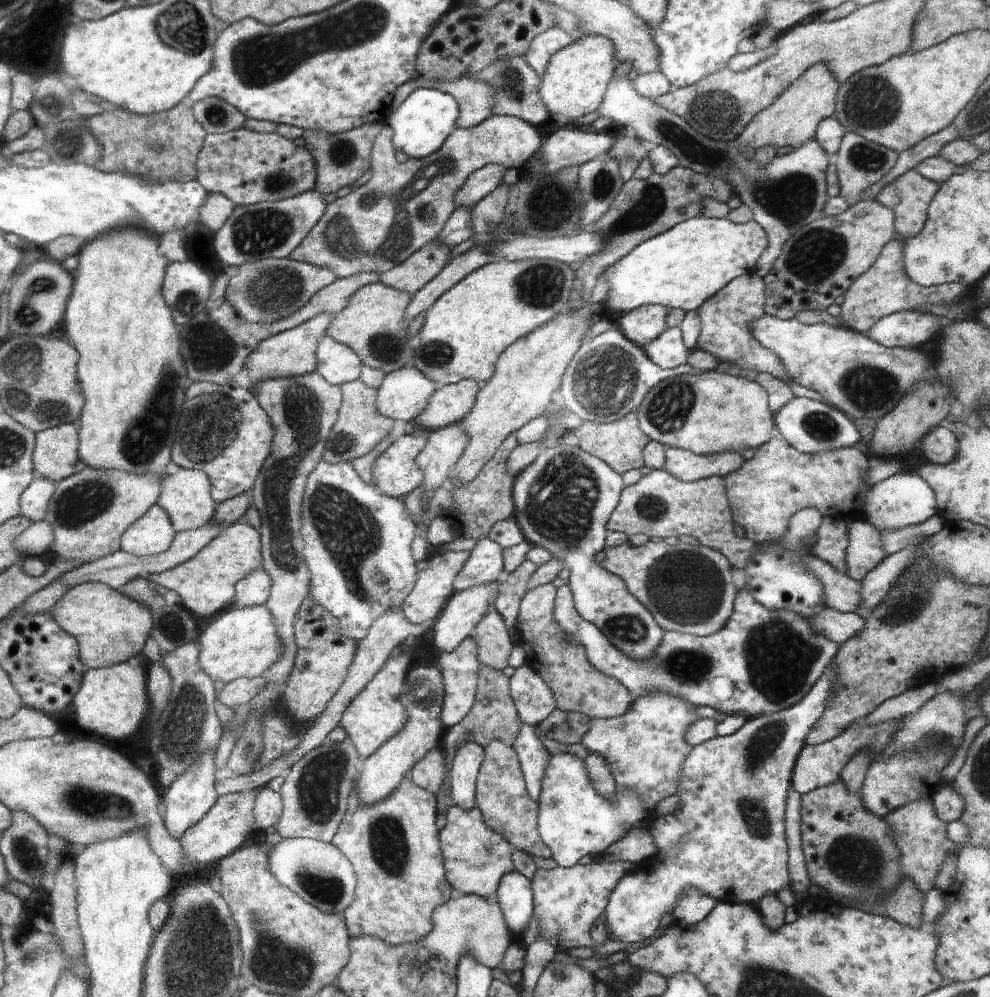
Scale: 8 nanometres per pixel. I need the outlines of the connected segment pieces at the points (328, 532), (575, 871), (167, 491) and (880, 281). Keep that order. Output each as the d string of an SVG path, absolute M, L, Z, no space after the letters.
M320 460L320 463L311 472L310 478L307 479L306 494L303 496L303 526L302 535L303 541L306 545L304 549L304 556L306 557L308 568L311 571L311 597L322 607L325 611L331 612L339 620L340 628L343 635L348 638L353 638L355 641L361 641L371 628L371 624L375 622L379 616L386 614L388 611L400 611L403 607L403 602L407 596L415 588L418 582L418 561L414 557L414 549L411 544L415 540L416 533L418 532L418 525L411 519L408 514L406 505L403 499L396 497L392 498L372 484L367 484L362 481L358 474L354 471L351 462L343 463L329 463Z
M600 855L587 865L538 868L531 880L534 910L530 922L521 934L522 942L528 946L540 938L564 952L570 948L592 946L590 929L593 922L604 916L603 912L614 887L622 877L631 872L633 866L628 861L609 861Z
M182 469L181 471L165 476L164 488L159 503L167 509L175 527L179 531L193 531L215 520L219 510L219 501L213 495L211 476L202 469Z
M896 236L892 238L880 251L875 264L860 275L847 294L842 297L839 305L839 316L844 320L844 326L859 333L868 334L868 331L890 313L900 311L914 311L922 304L944 304L958 298L967 297L973 290L966 283L933 283L919 284L907 275L904 264L904 248L906 242Z

